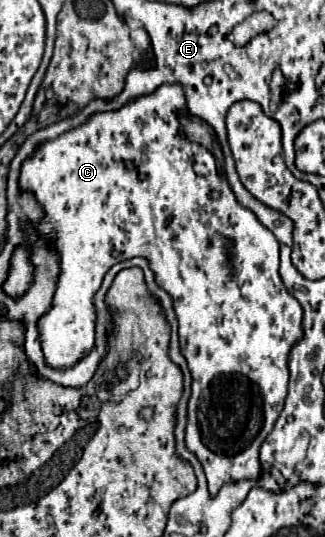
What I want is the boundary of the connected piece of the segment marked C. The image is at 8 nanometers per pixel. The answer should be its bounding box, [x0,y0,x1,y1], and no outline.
[20,84,302,496]

